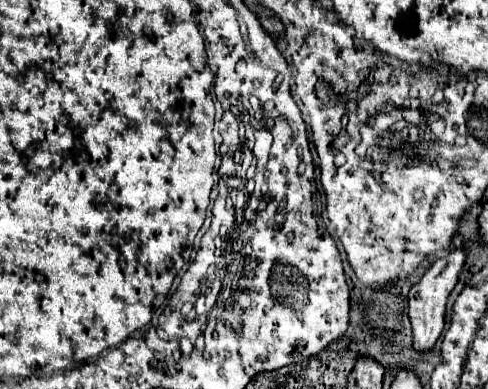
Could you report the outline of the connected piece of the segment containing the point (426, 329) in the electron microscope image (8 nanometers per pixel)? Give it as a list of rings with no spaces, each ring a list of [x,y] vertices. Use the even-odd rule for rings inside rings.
[[[457,249],[451,255],[445,255],[441,259],[437,259],[427,273],[421,277],[419,283],[415,283],[409,291],[409,319],[411,319],[411,327],[413,327],[413,349],[417,353],[429,353],[437,339],[441,337],[443,329],[445,329],[445,307],[447,307],[447,297],[453,291],[459,271],[465,263],[465,255],[461,249]]]

